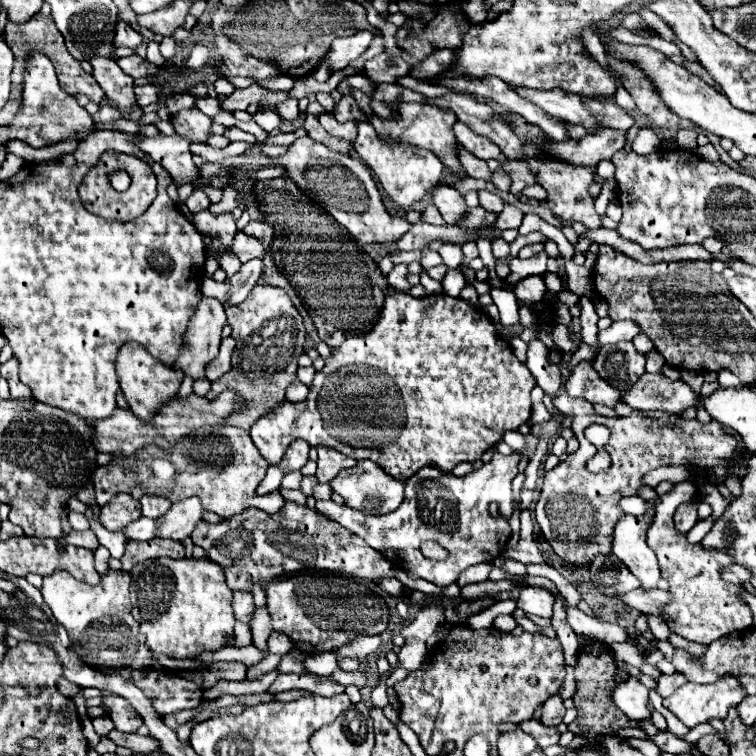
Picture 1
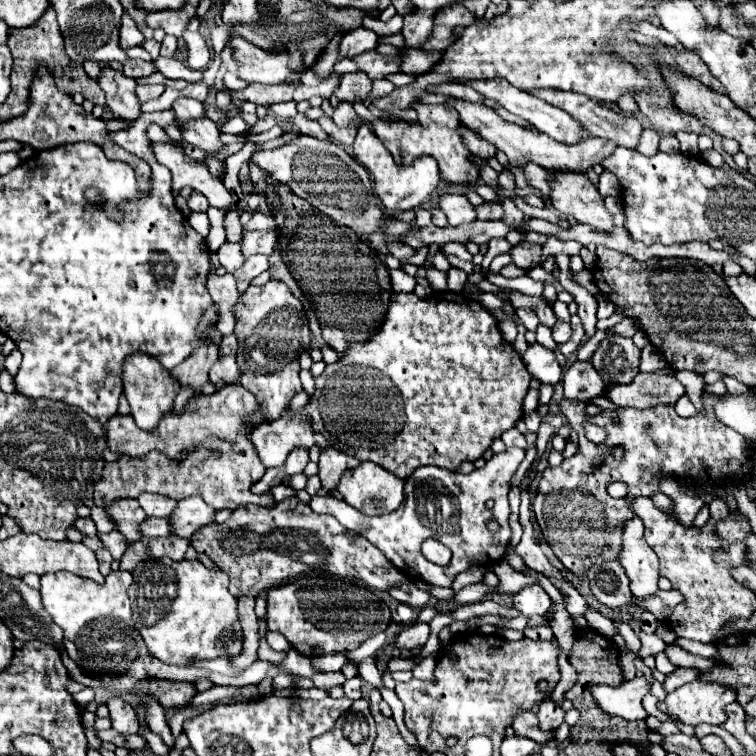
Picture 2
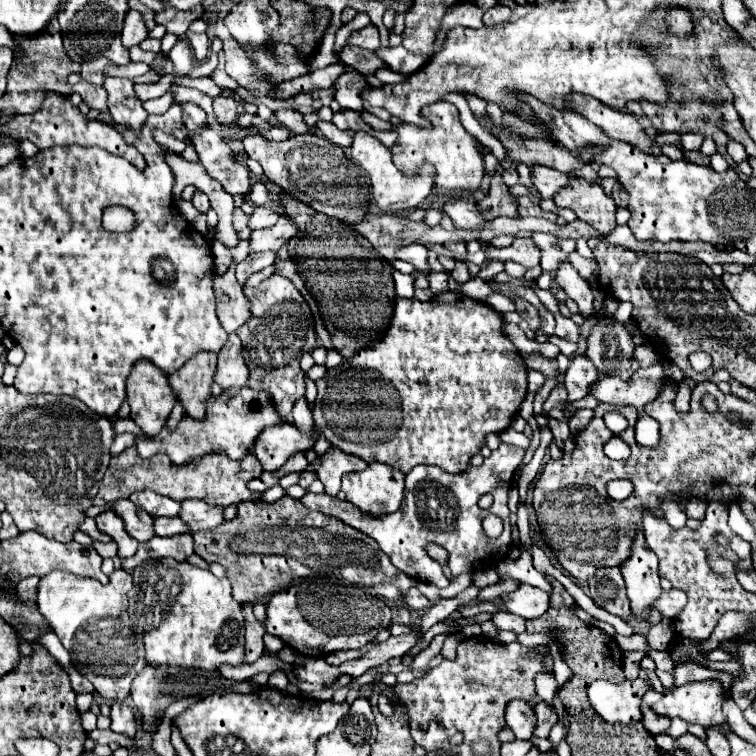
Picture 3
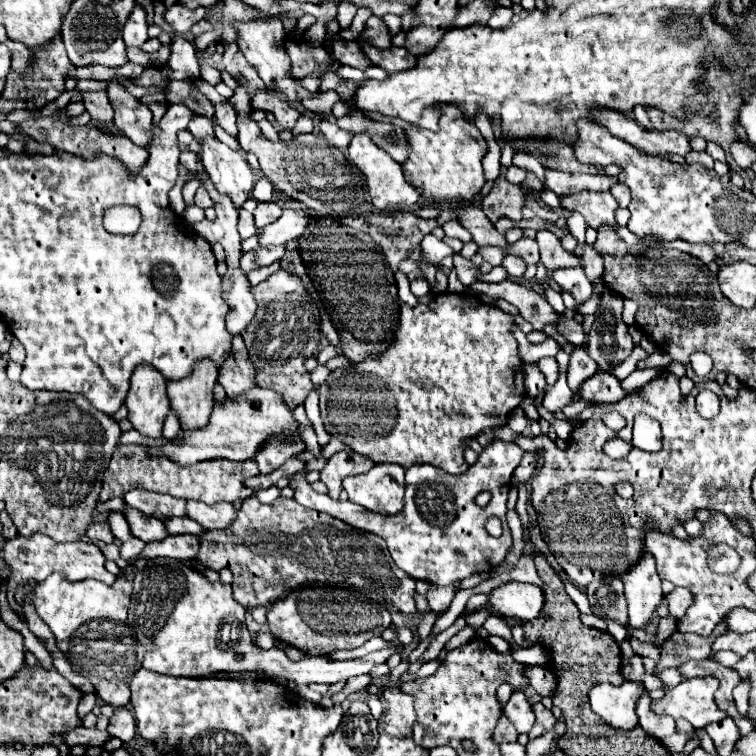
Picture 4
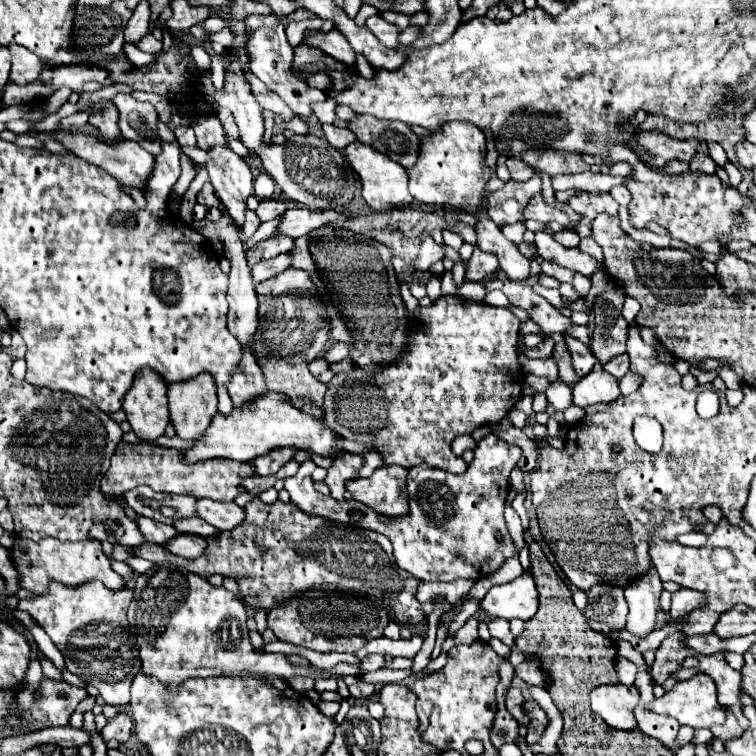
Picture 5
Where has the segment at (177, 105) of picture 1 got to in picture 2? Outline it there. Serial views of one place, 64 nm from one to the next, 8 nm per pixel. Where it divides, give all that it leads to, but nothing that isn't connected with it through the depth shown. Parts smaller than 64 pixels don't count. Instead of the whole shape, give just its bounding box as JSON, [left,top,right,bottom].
[172,98,204,124]

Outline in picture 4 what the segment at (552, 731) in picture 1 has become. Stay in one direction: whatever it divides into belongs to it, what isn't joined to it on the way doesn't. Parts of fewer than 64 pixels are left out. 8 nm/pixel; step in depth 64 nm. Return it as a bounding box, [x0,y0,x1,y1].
[504,690,534,734]

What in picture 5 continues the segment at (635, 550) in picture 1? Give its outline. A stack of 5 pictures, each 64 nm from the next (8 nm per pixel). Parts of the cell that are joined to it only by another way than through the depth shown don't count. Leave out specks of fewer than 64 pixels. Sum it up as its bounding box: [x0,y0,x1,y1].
[624,570,662,638]

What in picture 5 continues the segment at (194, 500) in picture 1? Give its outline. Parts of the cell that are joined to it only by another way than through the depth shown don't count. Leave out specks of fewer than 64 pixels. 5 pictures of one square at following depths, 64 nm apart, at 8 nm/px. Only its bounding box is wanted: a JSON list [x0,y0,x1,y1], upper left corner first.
[198,500,246,530]

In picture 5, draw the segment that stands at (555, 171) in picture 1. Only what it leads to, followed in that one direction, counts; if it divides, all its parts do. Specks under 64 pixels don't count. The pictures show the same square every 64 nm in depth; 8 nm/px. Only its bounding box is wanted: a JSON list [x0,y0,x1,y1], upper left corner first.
[568,192,618,220]

